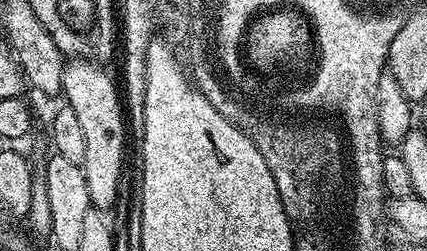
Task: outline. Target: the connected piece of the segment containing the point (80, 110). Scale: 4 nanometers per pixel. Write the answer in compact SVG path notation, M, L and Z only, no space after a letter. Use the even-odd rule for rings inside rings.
M84 58L66 61L62 86L64 101L75 112L87 143L87 156L83 163L87 180L87 196L96 209L105 212L116 207L119 176L126 165L125 132L127 118L123 113L123 98L119 86L113 83L104 65L87 62Z

